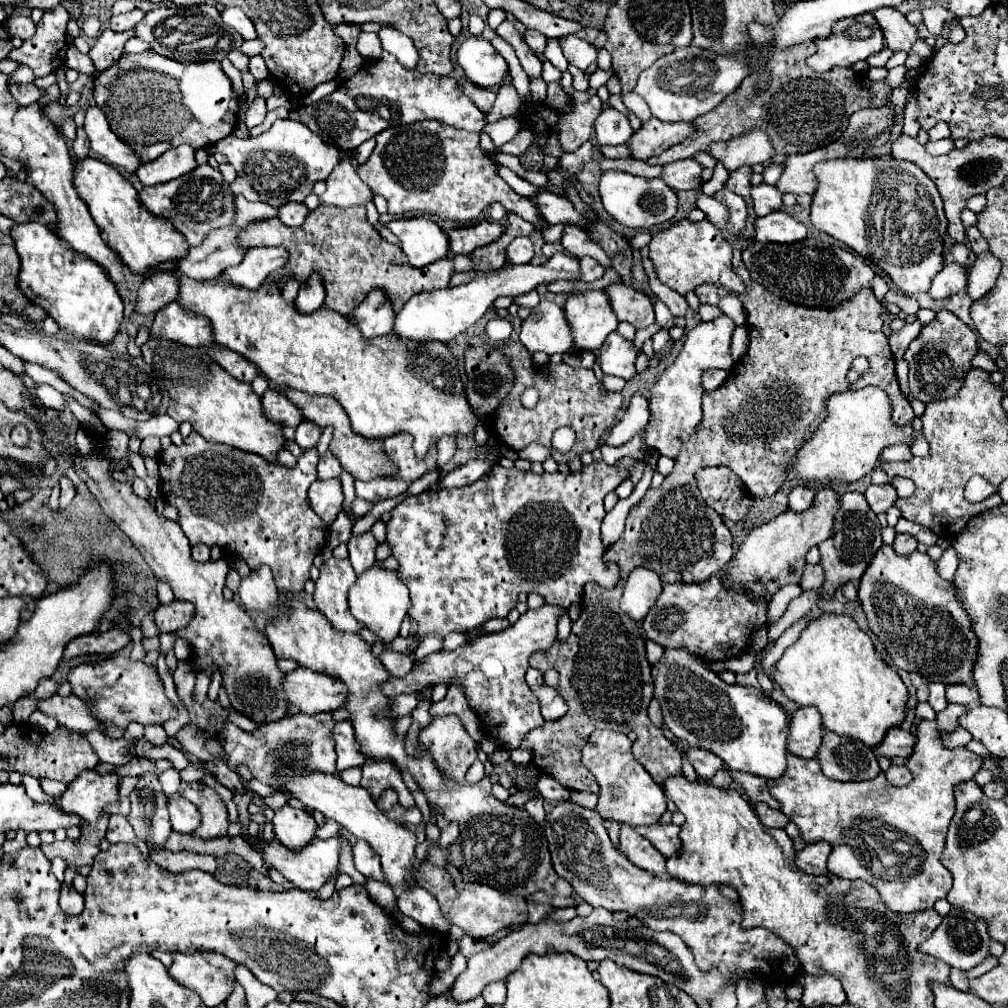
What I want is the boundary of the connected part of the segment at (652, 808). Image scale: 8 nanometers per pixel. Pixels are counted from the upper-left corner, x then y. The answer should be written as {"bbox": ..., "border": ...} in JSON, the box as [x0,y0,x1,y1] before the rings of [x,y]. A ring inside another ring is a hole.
{"bbox":[582,731,666,825],"border":[[[594,731],[588,739],[588,743],[582,749],[582,763],[592,771],[596,781],[600,783],[600,801],[598,801],[598,813],[606,821],[618,821],[628,825],[654,825],[660,821],[660,817],[666,811],[666,795],[660,785],[654,783],[652,775],[634,759],[632,755],[632,741],[624,733],[616,731]]]}

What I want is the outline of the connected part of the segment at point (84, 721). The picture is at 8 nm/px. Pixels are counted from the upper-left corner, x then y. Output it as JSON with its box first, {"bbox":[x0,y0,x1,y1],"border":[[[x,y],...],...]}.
{"bbox":[36,695,100,733],"border":[[[52,695],[50,699],[42,699],[36,709],[48,717],[58,719],[60,725],[64,725],[72,731],[84,733],[84,731],[92,731],[92,729],[100,727],[88,709],[88,703],[84,703],[72,695],[70,697]]]}

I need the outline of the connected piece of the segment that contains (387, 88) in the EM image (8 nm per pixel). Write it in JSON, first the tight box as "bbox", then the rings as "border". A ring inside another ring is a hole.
{"bbox":[290,51,486,153],"border":[[[382,51],[382,57],[378,61],[364,63],[356,75],[346,79],[334,93],[330,93],[322,101],[290,111],[290,119],[302,121],[310,131],[318,133],[326,143],[334,143],[336,147],[340,147],[346,153],[354,153],[364,141],[376,137],[380,131],[384,131],[388,127],[406,125],[406,123],[414,123],[414,121],[420,121],[420,119],[438,119],[438,121],[448,123],[456,129],[474,131],[474,133],[480,133],[486,125],[484,113],[464,93],[458,91],[456,79],[440,77],[440,75],[422,75],[418,71],[408,71],[396,61],[394,55],[390,55],[386,51]]]}

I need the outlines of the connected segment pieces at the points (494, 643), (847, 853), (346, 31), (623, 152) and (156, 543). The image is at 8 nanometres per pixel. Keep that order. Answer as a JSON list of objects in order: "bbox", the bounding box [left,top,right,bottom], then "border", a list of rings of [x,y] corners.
[{"bbox":[382,603,566,749],"border":[[[546,603],[540,609],[528,609],[514,625],[500,633],[482,635],[454,651],[438,651],[428,655],[422,663],[416,663],[406,677],[390,677],[388,683],[382,685],[382,691],[388,697],[396,697],[400,693],[414,693],[442,681],[448,685],[458,681],[466,691],[468,705],[480,717],[484,733],[498,739],[500,747],[504,743],[504,749],[518,749],[522,733],[542,725],[539,701],[524,681],[526,669],[530,667],[528,659],[532,653],[552,647],[556,641],[558,617],[564,613],[566,609],[554,603]]]},{"bbox":[768,721,982,913],"border":[[[934,721],[918,723],[916,745],[906,766],[913,774],[913,779],[904,787],[890,787],[884,783],[884,773],[870,781],[840,783],[832,781],[820,771],[818,759],[802,759],[788,755],[786,773],[780,779],[768,783],[770,793],[780,801],[782,813],[800,827],[802,839],[806,843],[828,841],[834,847],[834,853],[828,857],[828,869],[844,879],[862,879],[874,885],[884,903],[898,913],[922,911],[934,907],[938,899],[944,899],[952,889],[952,873],[942,867],[940,857],[944,853],[946,831],[954,815],[954,787],[962,781],[972,779],[982,767],[982,759],[968,751],[966,747],[946,749],[938,737]]]},{"bbox":[334,24,361,46],"border":[[[343,24],[343,28],[334,28],[334,32],[343,39],[346,46],[355,45],[361,28],[354,24]]]},{"bbox":[600,145,630,159],"border":[[[618,145],[618,147],[600,147],[600,153],[608,159],[628,159],[630,157],[630,147],[628,145]]]},{"bbox":[72,453,288,723],"border":[[[72,453],[72,459],[76,473],[86,481],[88,489],[98,499],[102,511],[132,539],[154,575],[172,587],[176,599],[188,601],[196,607],[196,613],[188,627],[178,631],[178,635],[192,645],[192,659],[196,671],[202,671],[210,665],[222,669],[222,685],[228,691],[232,709],[244,713],[256,723],[282,719],[286,715],[288,701],[282,693],[284,673],[276,667],[276,655],[268,639],[256,631],[250,615],[234,601],[226,601],[222,595],[230,563],[224,557],[218,561],[196,563],[190,555],[188,537],[184,535],[180,525],[176,521],[160,517],[152,501],[140,499],[132,491],[130,483],[114,481],[108,473],[110,461],[104,455]]]}]

